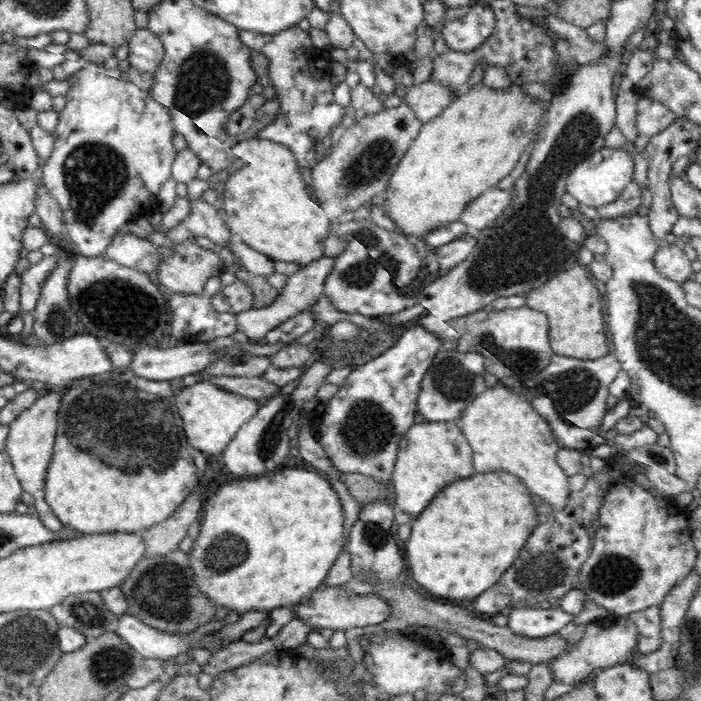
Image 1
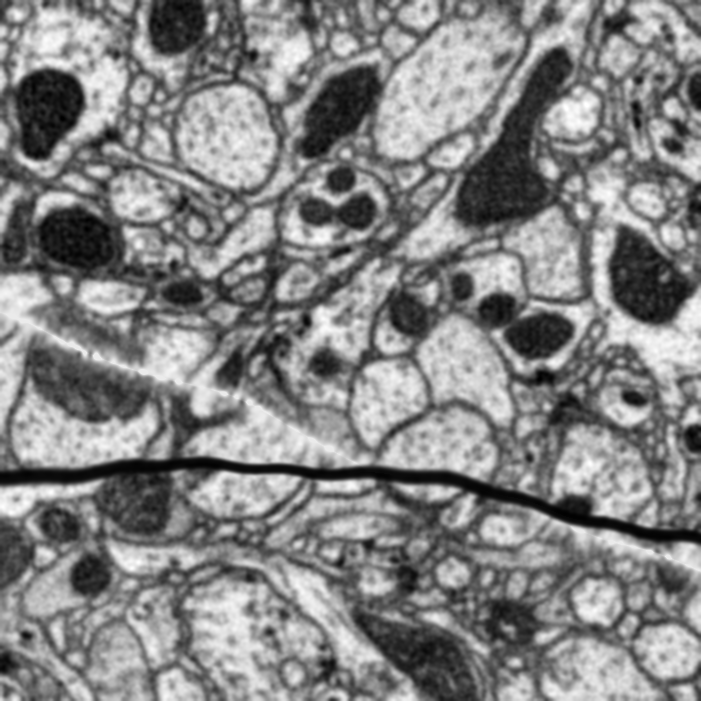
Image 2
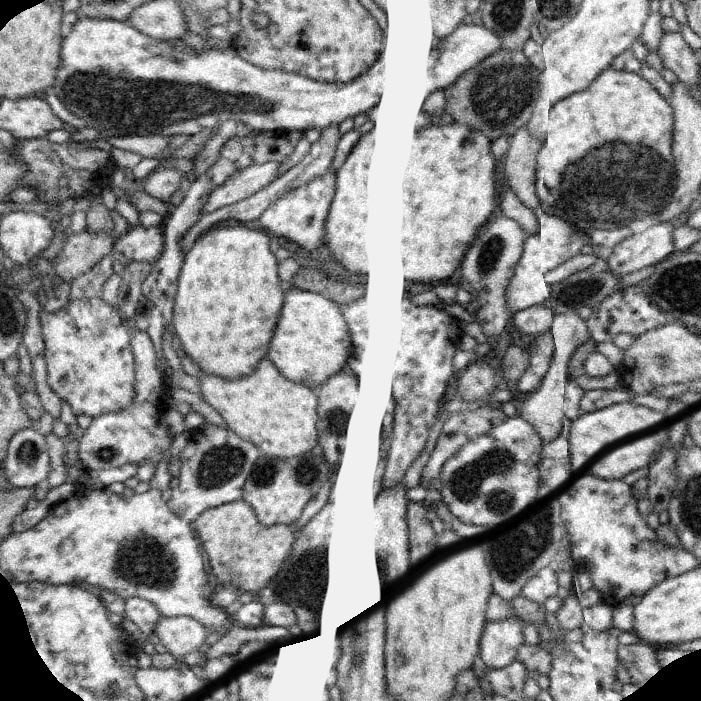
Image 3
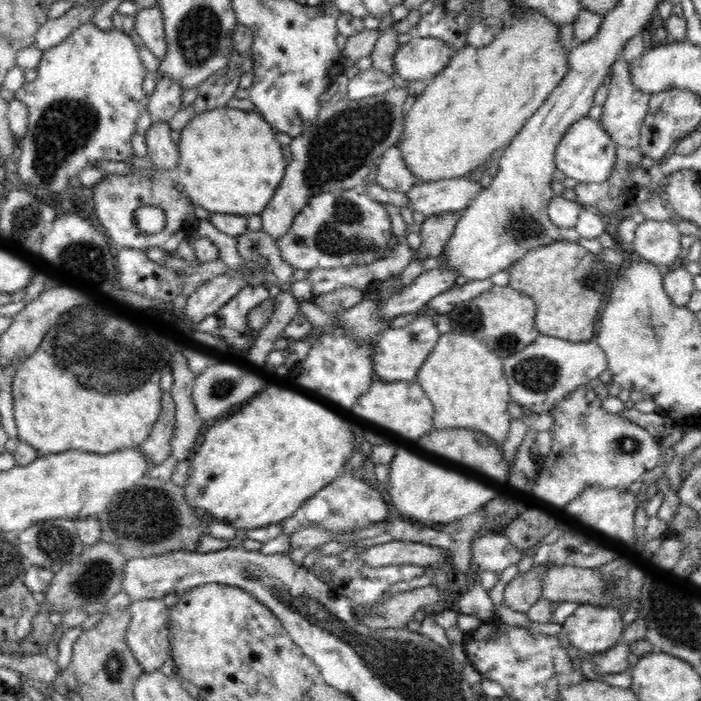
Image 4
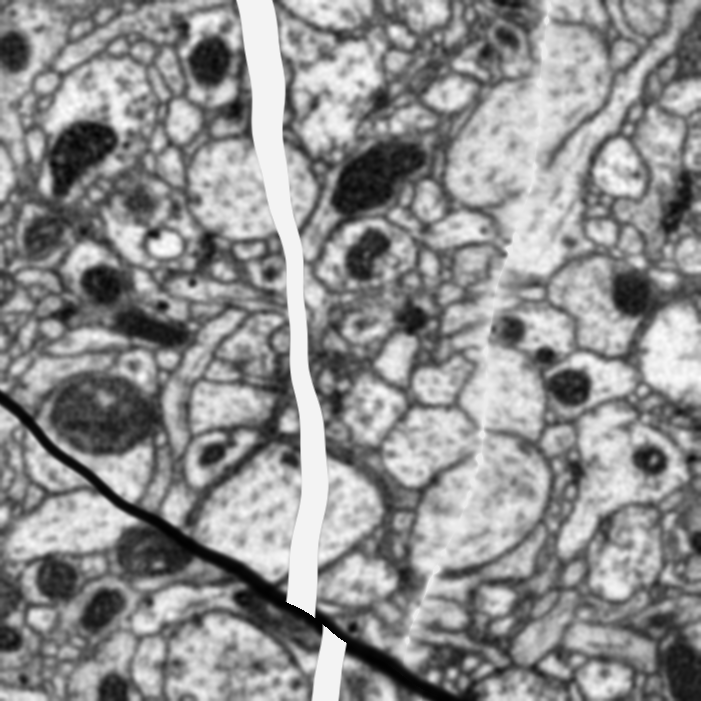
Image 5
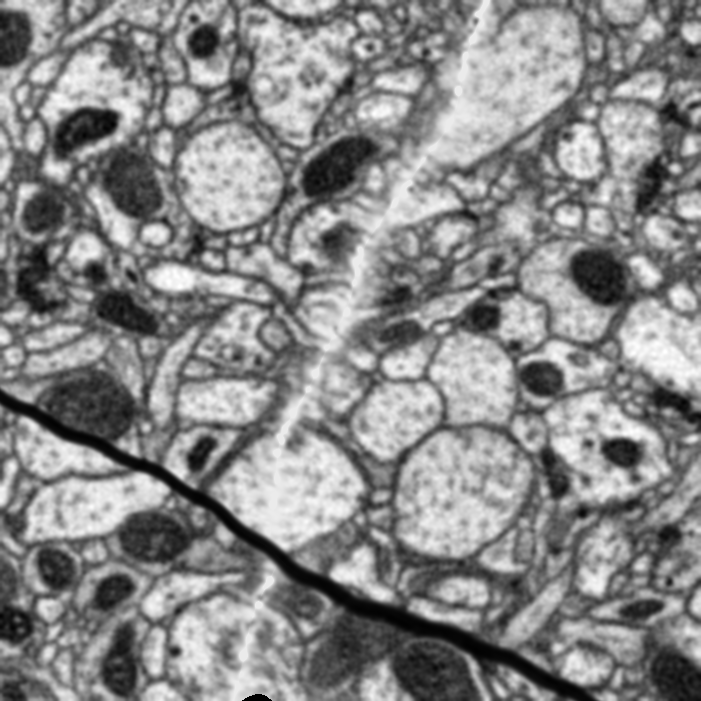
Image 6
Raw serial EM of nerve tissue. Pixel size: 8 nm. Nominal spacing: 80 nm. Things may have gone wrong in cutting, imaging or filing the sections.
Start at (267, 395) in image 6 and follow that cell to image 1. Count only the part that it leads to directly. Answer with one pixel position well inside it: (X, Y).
(211, 417)

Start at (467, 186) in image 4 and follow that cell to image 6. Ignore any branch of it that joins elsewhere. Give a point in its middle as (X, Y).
(439, 199)

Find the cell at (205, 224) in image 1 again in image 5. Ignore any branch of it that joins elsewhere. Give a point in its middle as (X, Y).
(170, 166)

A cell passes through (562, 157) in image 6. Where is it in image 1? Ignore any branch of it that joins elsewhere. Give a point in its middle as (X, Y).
(599, 180)

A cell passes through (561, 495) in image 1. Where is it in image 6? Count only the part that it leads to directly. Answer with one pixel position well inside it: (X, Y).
(479, 383)

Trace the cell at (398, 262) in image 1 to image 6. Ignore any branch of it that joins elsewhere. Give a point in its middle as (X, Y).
(333, 235)

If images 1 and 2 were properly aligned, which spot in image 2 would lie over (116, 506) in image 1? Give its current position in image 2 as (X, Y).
(83, 456)

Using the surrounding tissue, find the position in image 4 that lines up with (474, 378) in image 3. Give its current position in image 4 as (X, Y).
(300, 323)

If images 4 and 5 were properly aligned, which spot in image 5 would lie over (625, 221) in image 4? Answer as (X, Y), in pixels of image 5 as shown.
(667, 241)

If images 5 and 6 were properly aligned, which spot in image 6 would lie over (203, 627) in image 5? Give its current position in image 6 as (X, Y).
(205, 615)

